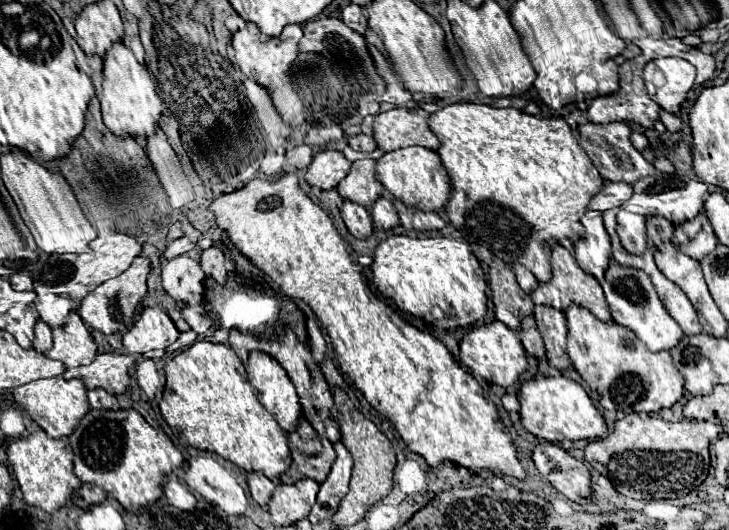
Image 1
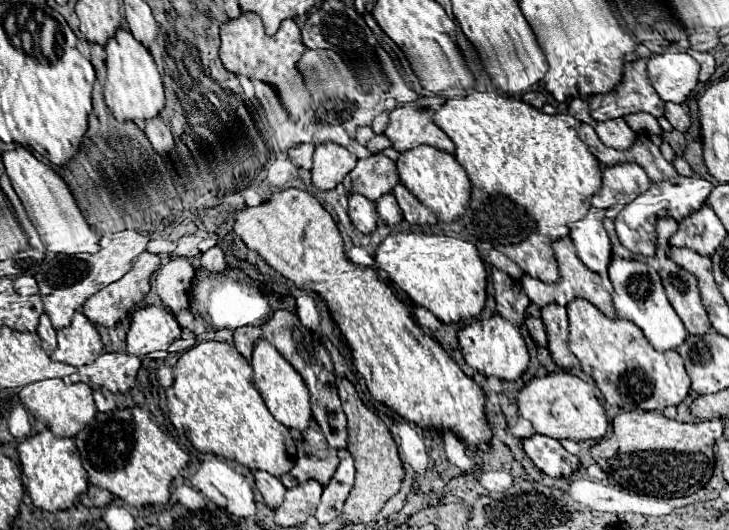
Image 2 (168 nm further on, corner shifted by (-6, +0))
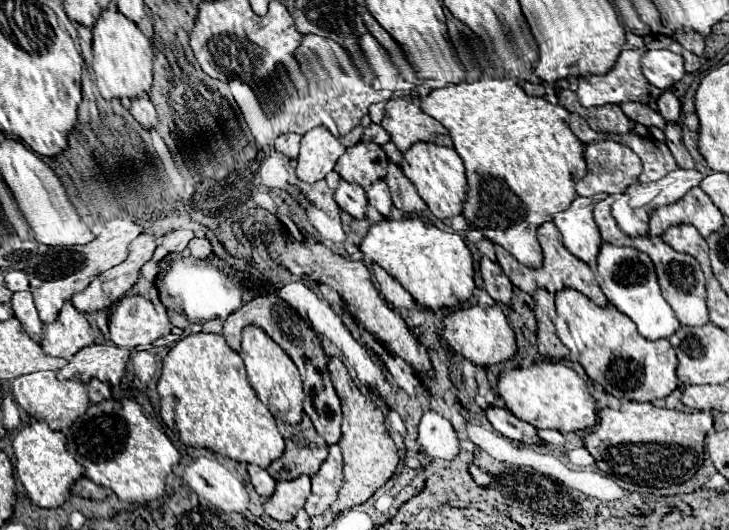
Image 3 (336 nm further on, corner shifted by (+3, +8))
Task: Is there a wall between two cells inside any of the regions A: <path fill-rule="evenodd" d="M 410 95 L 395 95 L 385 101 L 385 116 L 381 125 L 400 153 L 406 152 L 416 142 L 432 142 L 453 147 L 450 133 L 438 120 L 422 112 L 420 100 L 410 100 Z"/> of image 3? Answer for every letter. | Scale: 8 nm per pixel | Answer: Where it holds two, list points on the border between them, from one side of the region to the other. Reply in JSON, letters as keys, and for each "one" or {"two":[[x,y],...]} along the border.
{"A":"one"}

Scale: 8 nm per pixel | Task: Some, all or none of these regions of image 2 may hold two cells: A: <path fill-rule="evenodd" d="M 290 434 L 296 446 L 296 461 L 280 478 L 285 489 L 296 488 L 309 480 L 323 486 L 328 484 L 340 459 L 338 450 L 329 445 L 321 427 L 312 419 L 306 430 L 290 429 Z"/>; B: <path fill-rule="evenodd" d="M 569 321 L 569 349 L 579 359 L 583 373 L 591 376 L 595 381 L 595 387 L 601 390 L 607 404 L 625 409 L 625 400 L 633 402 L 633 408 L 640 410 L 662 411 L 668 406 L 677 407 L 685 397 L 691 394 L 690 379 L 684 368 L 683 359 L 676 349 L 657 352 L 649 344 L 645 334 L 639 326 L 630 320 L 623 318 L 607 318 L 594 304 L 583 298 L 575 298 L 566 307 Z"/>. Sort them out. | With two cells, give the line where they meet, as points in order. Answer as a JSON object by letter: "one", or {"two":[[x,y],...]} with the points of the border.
{"A":"one","B":"one"}

